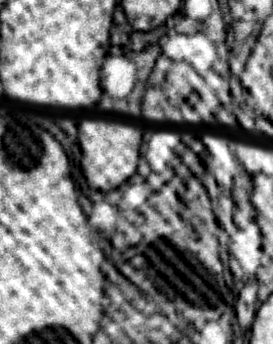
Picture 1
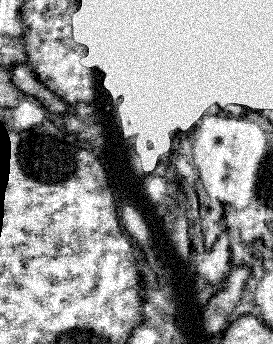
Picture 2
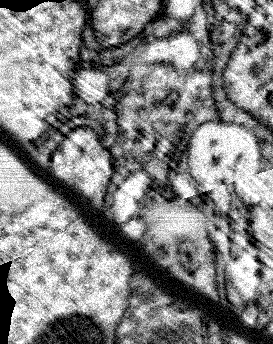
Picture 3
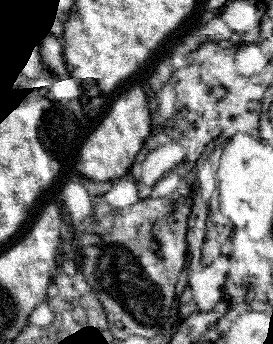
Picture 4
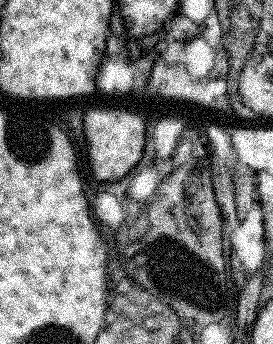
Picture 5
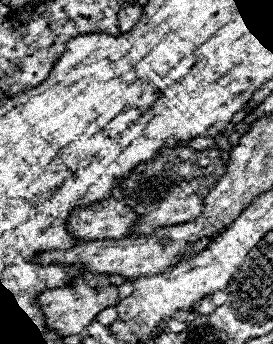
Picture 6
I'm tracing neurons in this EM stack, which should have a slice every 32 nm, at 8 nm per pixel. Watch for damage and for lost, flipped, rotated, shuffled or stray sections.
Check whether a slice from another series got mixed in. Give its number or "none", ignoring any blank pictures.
6

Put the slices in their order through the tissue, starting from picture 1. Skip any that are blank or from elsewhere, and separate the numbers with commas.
1, 3, 5, 4, 2

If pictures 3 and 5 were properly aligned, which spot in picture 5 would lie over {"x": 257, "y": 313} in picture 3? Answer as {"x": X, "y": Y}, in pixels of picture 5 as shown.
{"x": 258, "y": 291}

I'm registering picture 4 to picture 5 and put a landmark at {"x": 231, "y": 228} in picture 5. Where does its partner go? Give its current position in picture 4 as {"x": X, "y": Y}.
{"x": 192, "y": 268}

